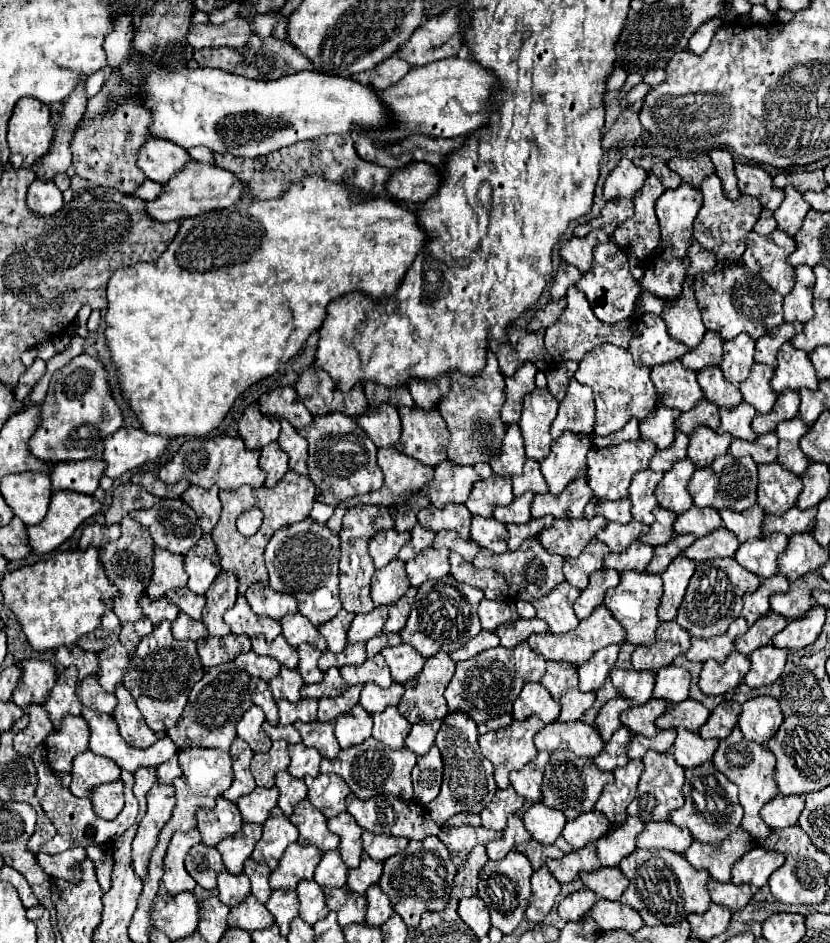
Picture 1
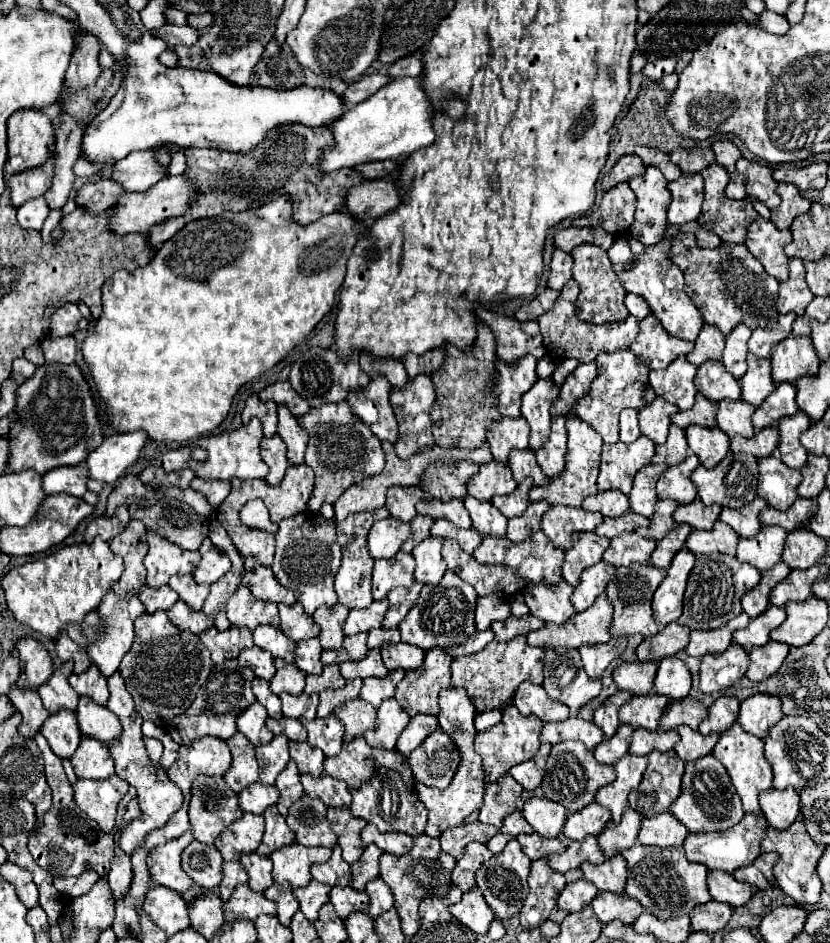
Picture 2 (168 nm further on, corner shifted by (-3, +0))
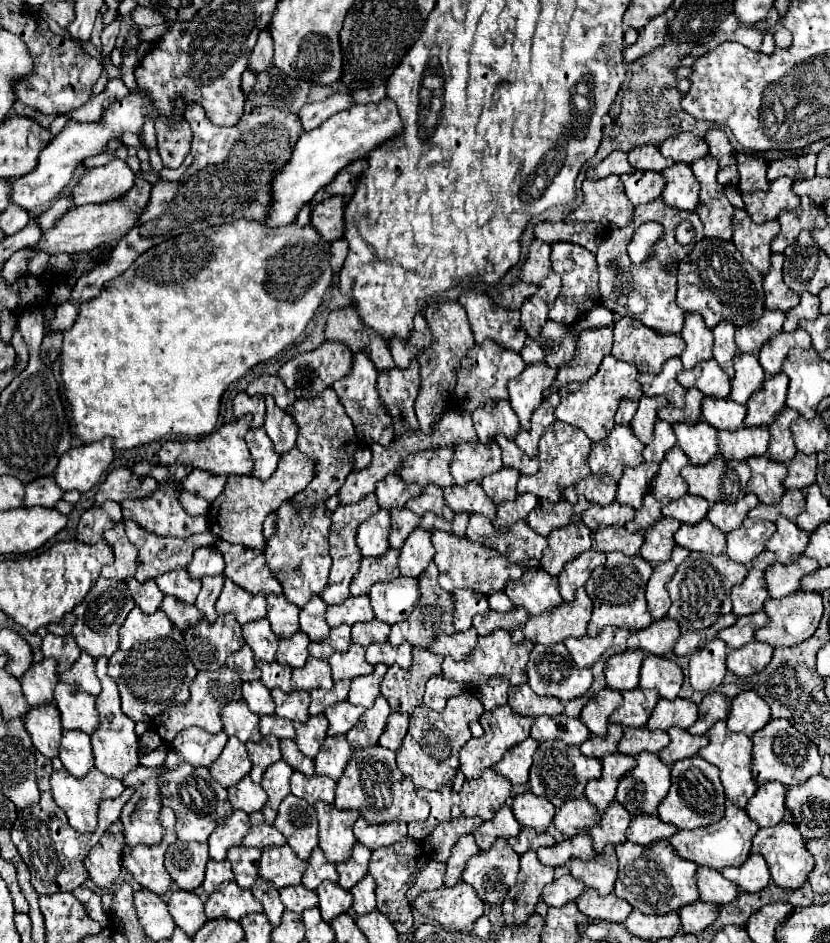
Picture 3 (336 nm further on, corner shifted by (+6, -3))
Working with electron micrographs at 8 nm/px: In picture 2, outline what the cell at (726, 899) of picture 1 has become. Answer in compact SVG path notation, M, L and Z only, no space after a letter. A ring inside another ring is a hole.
M712 870L708 872L708 890L714 900L726 902L730 906L742 906L752 898L752 886L746 882L738 882L728 872Z

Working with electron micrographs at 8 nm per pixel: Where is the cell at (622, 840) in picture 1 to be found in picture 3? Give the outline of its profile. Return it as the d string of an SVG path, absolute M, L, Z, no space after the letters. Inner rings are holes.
M611 803L607 807L607 811L603 813L599 825L595 825L587 831L589 837L593 839L595 853L603 853L605 845L609 845L609 843L613 843L613 845L623 843L629 823L631 823L629 813L619 803Z

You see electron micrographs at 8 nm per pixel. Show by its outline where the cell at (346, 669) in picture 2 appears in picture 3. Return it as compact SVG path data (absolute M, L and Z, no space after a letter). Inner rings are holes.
M351 645L347 653L333 653L329 657L329 665L333 669L333 681L355 679L373 673L373 665L365 661L365 647L361 645Z

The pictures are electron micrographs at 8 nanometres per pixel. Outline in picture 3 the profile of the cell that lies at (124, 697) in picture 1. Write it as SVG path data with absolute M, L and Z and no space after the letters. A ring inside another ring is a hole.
M101 657L97 661L97 677L103 685L101 695L97 697L97 711L101 715L101 725L99 729L91 735L91 743L93 743L93 755L95 755L95 767L113 779L123 781L123 777L135 769L139 765L139 743L137 743L137 735L135 735L135 721L129 719L123 711L121 711L121 699L119 699L119 691L115 681L107 675L107 659Z

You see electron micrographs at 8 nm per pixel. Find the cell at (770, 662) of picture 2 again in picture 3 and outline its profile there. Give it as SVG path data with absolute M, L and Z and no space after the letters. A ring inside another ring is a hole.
M751 641L745 647L733 649L727 655L727 669L731 673L735 673L737 677L749 677L749 675L765 669L765 665L769 665L771 657L773 657L771 645Z

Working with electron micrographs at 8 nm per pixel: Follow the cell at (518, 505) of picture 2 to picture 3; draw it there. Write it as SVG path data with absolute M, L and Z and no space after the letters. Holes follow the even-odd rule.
M501 469L499 473L493 473L489 477L485 477L485 481L481 481L483 491L487 493L487 497L493 501L493 505L501 505L505 501L515 501L517 499L517 481L519 481L521 473L517 473L515 469Z

